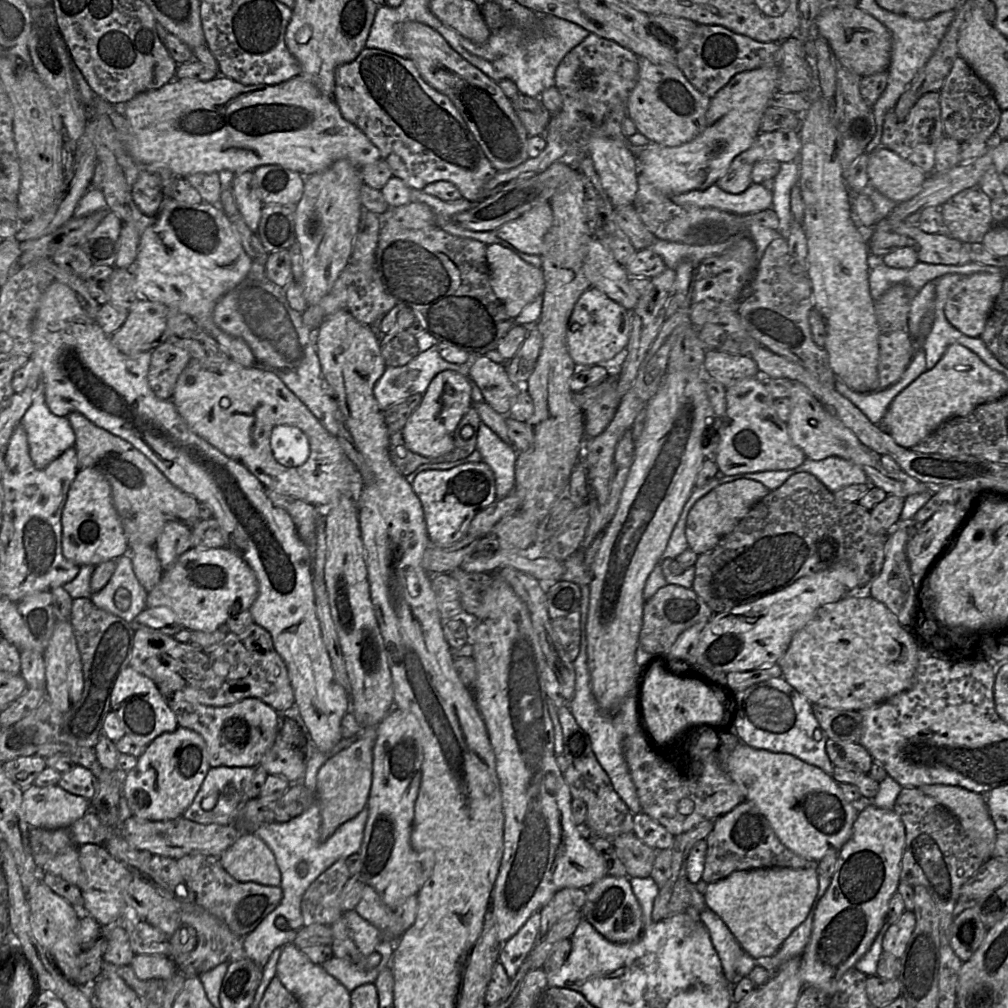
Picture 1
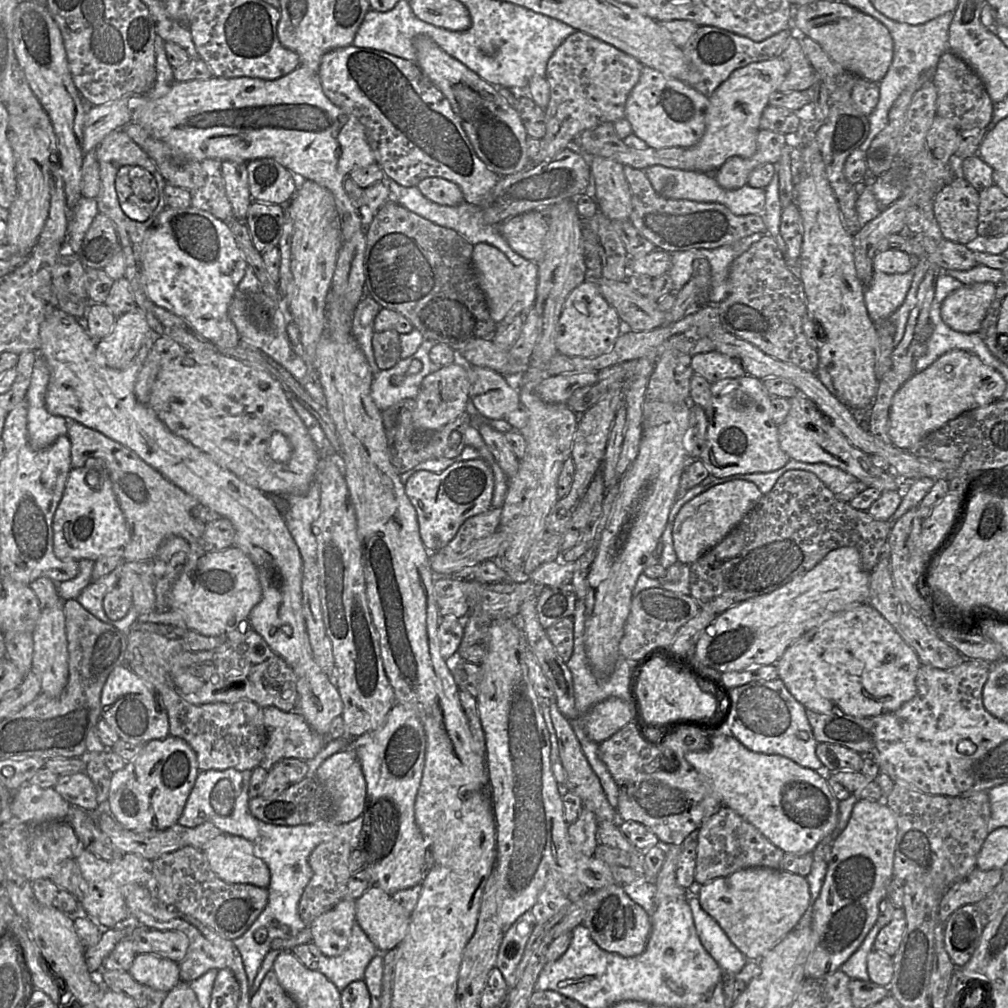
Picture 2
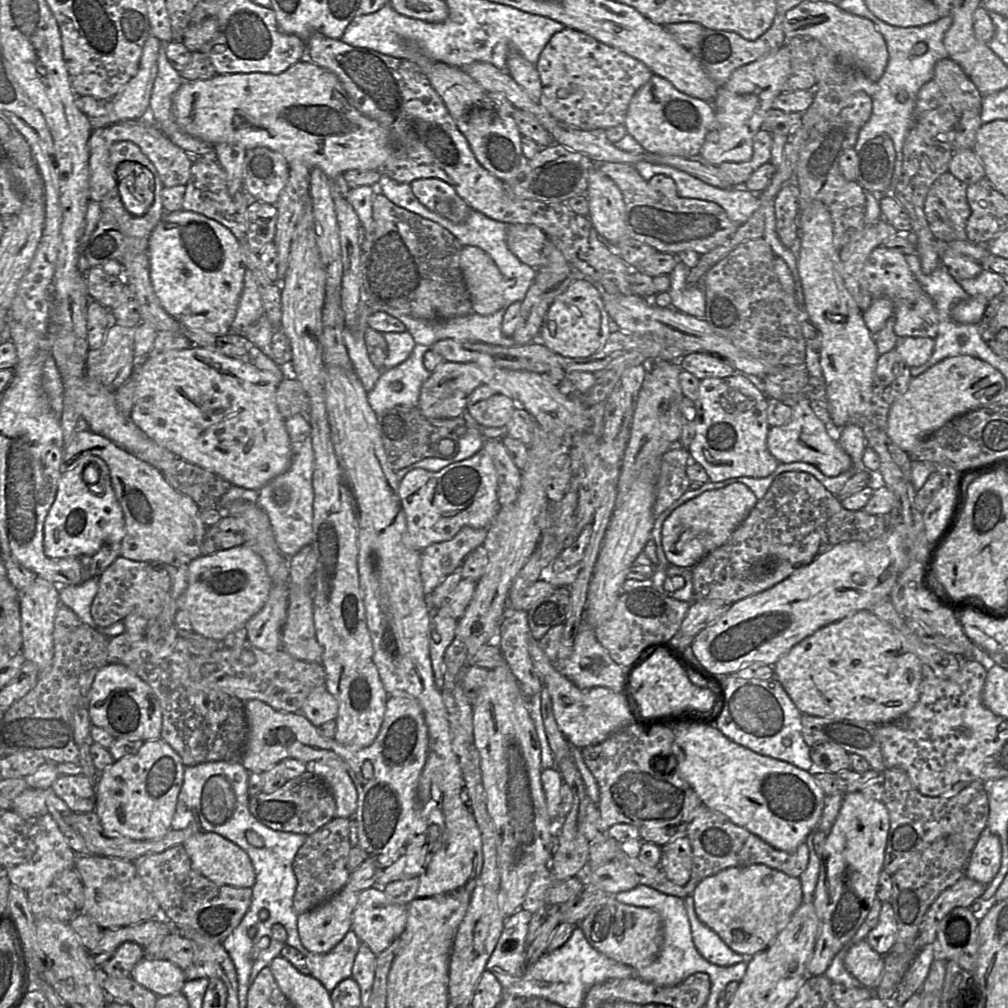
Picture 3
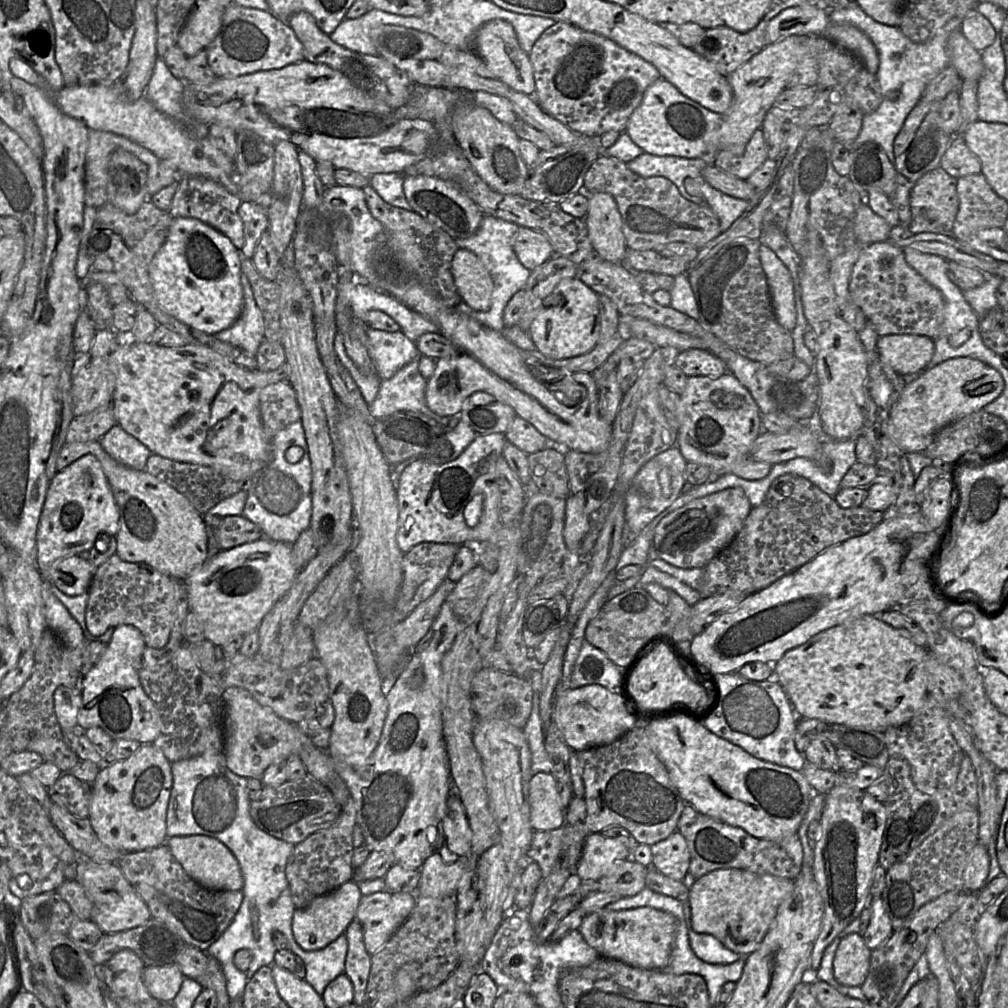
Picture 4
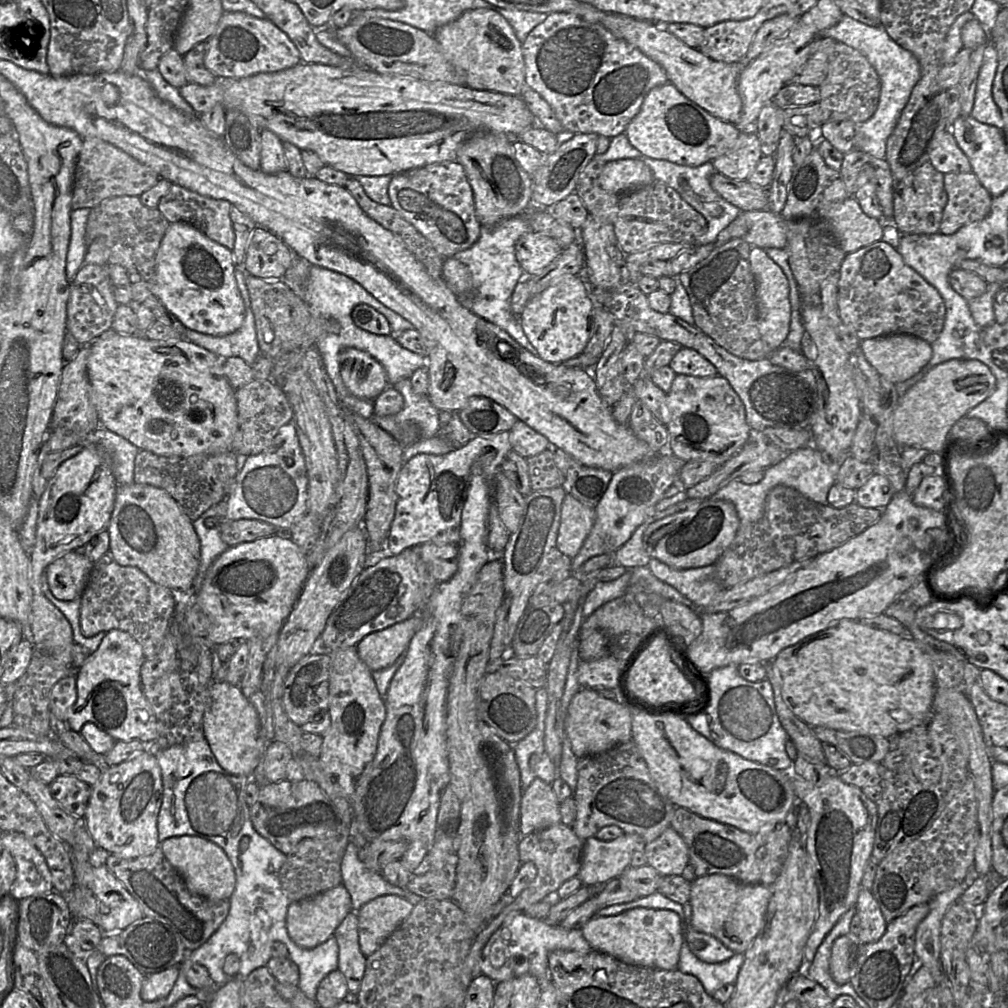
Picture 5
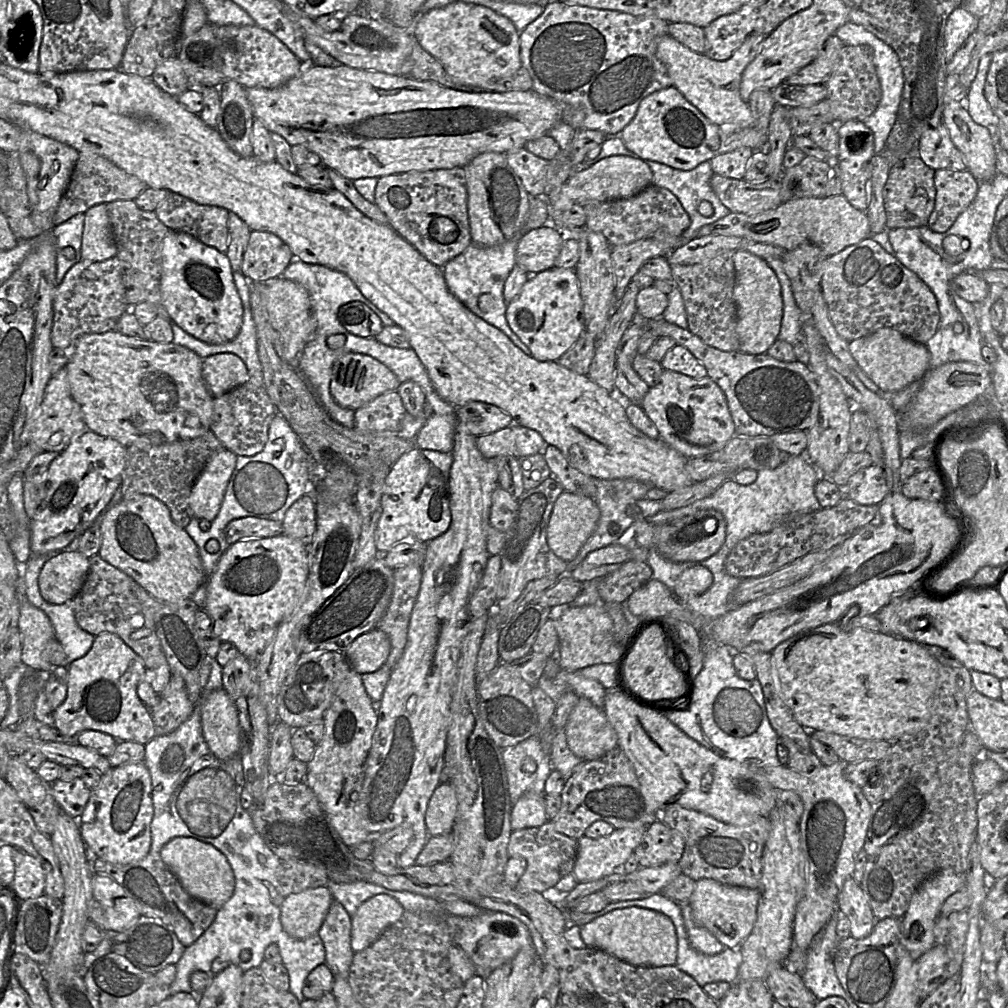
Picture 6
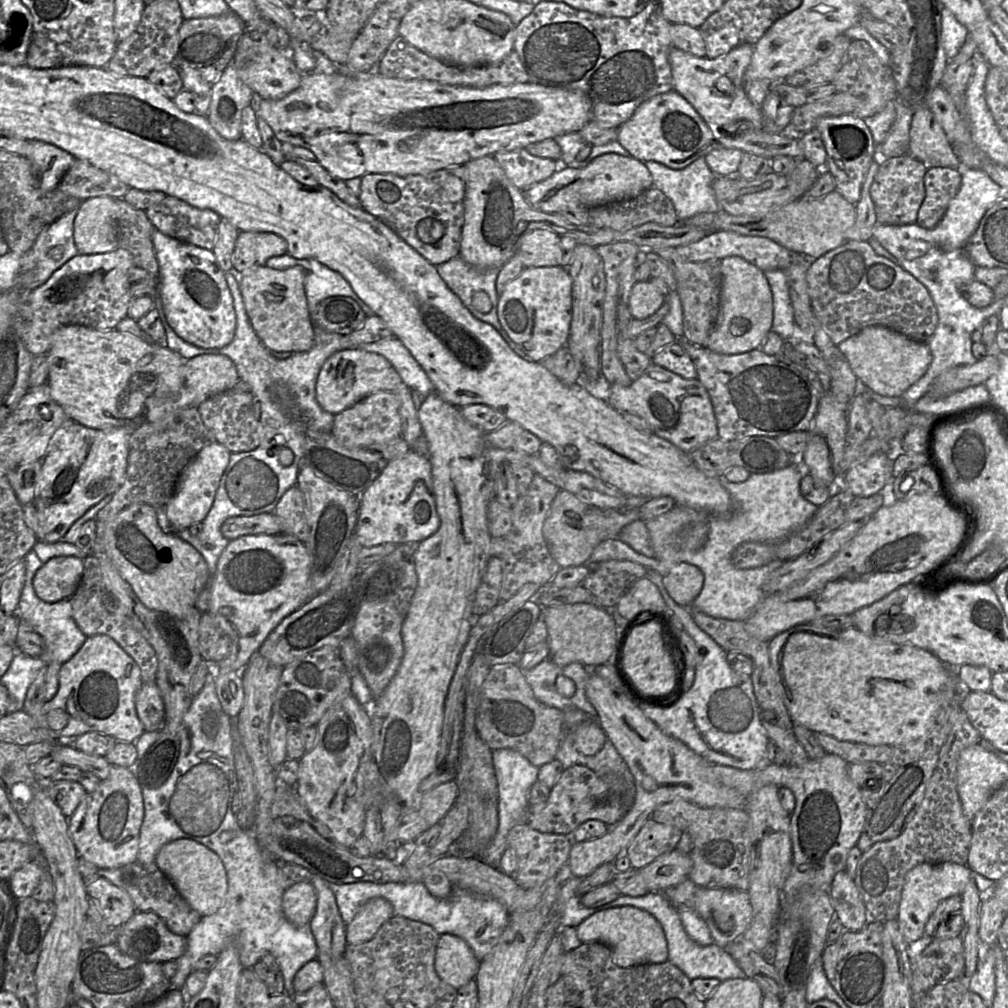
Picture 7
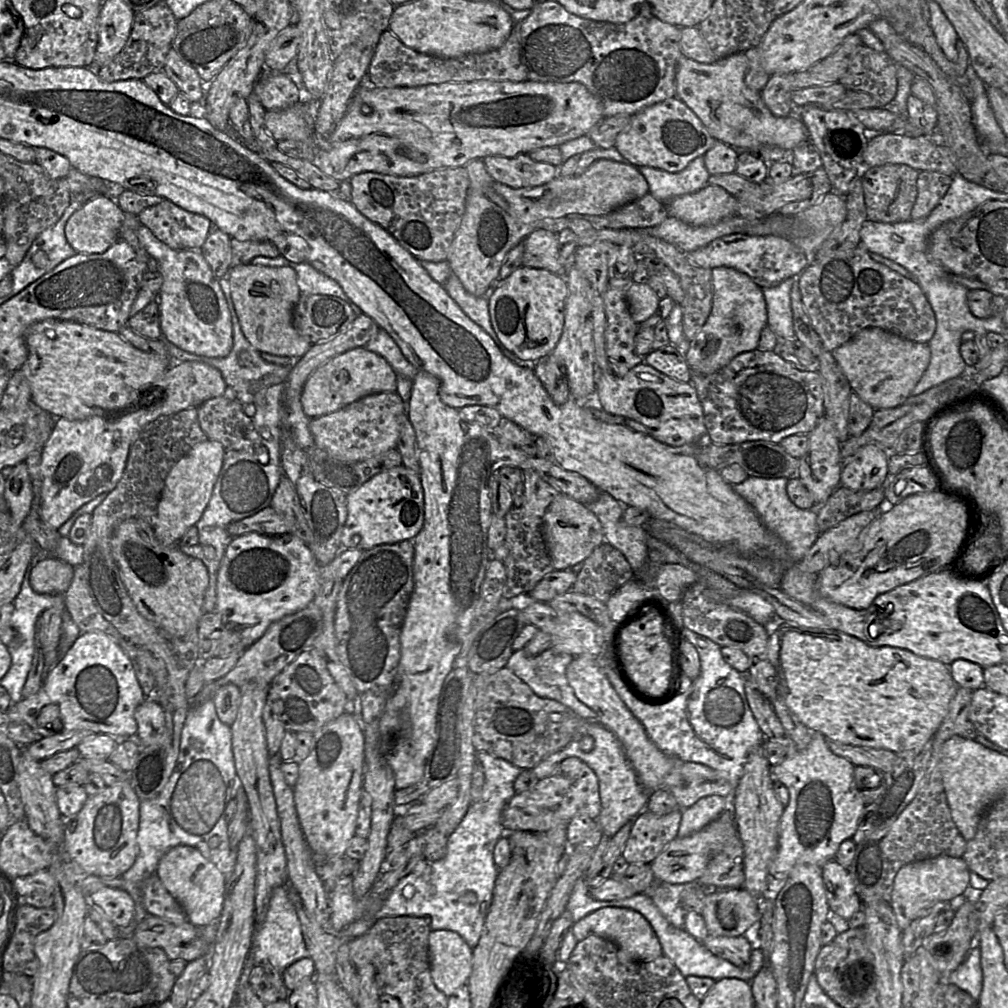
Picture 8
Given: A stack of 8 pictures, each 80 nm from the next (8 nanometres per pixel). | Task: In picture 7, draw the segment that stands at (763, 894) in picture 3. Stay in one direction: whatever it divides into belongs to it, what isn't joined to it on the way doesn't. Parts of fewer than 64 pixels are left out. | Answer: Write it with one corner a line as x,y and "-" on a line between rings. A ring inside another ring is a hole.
699,887
694,910
706,923
713,943
721,947
739,939
753,919
748,892
732,888

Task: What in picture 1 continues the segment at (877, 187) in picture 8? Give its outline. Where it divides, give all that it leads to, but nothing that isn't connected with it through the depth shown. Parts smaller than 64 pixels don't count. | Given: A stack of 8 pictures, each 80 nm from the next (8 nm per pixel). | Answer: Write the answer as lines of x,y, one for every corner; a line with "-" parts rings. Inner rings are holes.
979,187
965,189
939,207
945,233
964,243
982,243
985,234
994,226
991,214
991,198

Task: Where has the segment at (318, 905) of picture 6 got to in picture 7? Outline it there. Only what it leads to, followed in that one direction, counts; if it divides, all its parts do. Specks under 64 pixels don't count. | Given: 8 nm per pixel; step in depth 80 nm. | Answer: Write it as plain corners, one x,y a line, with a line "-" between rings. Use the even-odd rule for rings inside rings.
310,882
297,883
288,888
282,898
285,918
297,927
309,925
317,906
317,893

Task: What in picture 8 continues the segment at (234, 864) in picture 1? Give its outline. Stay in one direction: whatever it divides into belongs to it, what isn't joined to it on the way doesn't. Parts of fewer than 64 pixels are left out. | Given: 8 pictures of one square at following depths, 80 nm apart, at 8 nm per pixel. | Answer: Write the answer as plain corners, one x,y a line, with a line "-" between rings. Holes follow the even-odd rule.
178,845
170,849
159,861
157,875
186,913
188,921
201,928
220,917
225,894
225,876
216,866
191,846

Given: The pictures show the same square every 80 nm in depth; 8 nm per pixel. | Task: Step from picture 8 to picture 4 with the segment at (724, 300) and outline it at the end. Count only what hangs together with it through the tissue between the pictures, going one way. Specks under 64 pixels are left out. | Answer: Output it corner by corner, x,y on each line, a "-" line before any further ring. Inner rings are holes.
761,245
760,261
765,272
772,306
778,323
792,331
797,321
794,283
790,272
776,254

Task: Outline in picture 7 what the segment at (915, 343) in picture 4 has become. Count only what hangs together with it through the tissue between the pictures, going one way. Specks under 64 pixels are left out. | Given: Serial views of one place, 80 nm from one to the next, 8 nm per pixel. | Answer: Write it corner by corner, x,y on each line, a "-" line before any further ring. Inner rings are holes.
881,325
867,326
838,345
861,383
875,393
901,397
928,370
932,353
927,342
914,340

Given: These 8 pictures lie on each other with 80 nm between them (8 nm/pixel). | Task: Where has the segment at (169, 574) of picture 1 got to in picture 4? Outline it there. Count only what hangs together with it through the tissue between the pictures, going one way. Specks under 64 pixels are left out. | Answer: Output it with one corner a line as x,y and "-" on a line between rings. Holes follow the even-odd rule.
268,537
219,551
185,580
189,610
201,622
205,639
215,646
222,646
235,636
246,636
257,630
265,615
293,585
299,571
294,564
292,545

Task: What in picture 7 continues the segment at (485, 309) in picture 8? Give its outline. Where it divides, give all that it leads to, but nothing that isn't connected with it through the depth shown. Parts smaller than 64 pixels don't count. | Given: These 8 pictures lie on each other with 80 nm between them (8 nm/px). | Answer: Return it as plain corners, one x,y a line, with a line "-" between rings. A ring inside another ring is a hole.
457,256
436,266
436,268
447,287
461,300
475,318
492,325
513,351
523,358
531,359
519,345
509,338
498,319
497,303
499,293
496,288
496,280
501,267
480,269
-
478,292
487,293
492,302
492,309
488,313
481,313
473,306
473,297

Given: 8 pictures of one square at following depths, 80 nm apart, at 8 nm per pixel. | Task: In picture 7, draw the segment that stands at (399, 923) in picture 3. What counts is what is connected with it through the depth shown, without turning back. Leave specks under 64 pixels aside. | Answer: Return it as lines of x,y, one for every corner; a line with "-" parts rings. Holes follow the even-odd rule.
374,898
364,904
347,925
348,944
362,944
371,940
380,927
391,917
393,908
384,898

